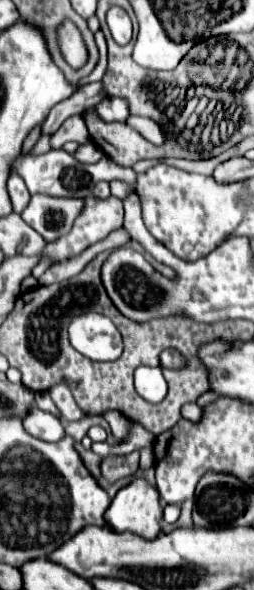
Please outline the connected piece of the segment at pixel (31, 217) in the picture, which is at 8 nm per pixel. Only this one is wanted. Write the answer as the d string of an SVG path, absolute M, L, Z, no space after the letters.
M37 193L23 209L21 217L41 237L45 237L45 241L57 241L59 237L69 233L81 209L83 209L83 199L63 199L63 197L49 197Z

